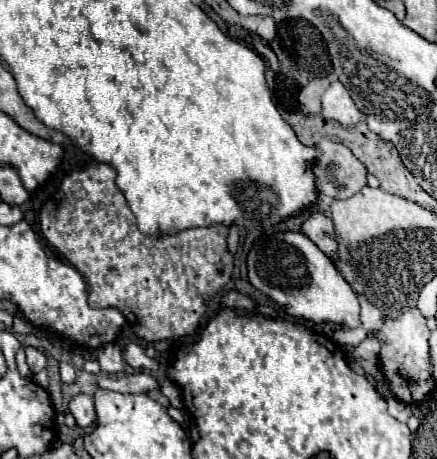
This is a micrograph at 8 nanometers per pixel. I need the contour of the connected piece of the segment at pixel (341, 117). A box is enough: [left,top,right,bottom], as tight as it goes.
[322,82,362,128]

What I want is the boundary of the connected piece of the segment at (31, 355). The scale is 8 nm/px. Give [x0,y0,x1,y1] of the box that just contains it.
[26,346,46,374]

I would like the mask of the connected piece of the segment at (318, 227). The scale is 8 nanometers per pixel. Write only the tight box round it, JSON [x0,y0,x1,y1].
[302,212,338,258]

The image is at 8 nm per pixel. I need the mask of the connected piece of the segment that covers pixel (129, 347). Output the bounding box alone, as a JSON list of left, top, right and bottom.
[122,344,152,370]

